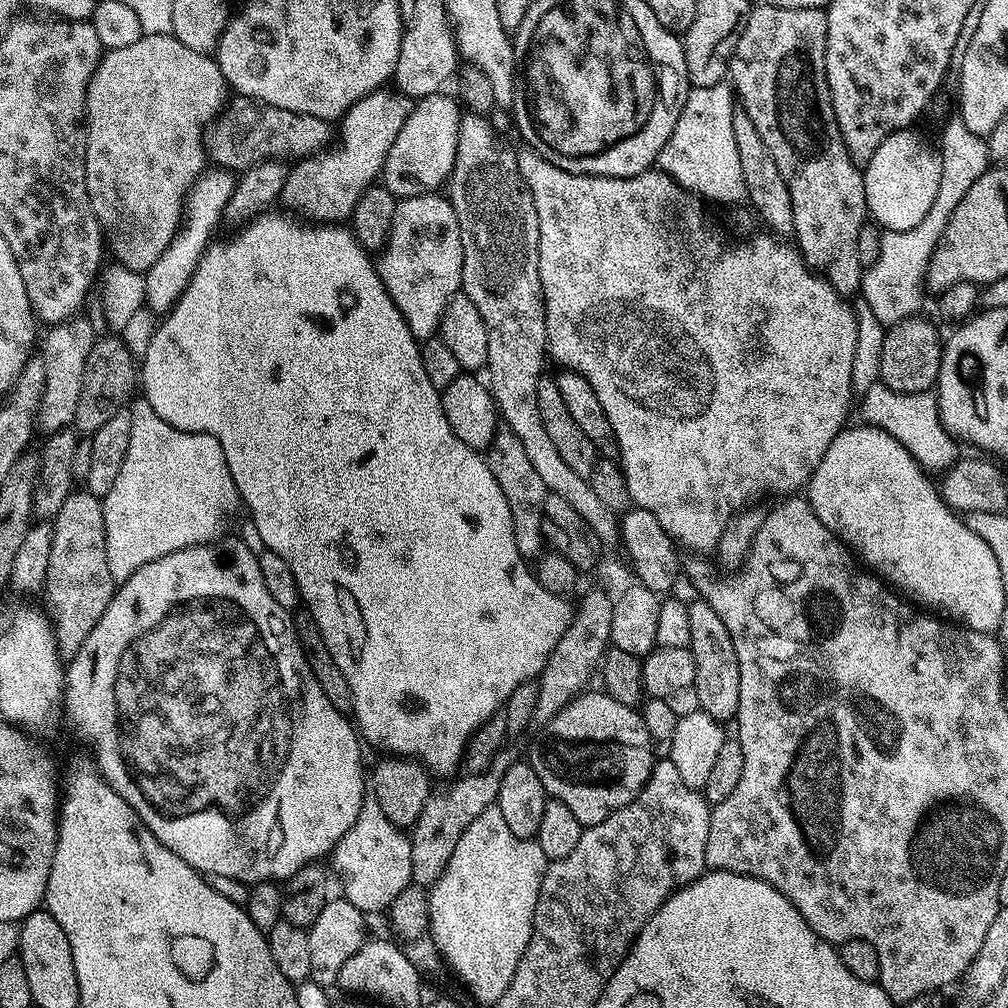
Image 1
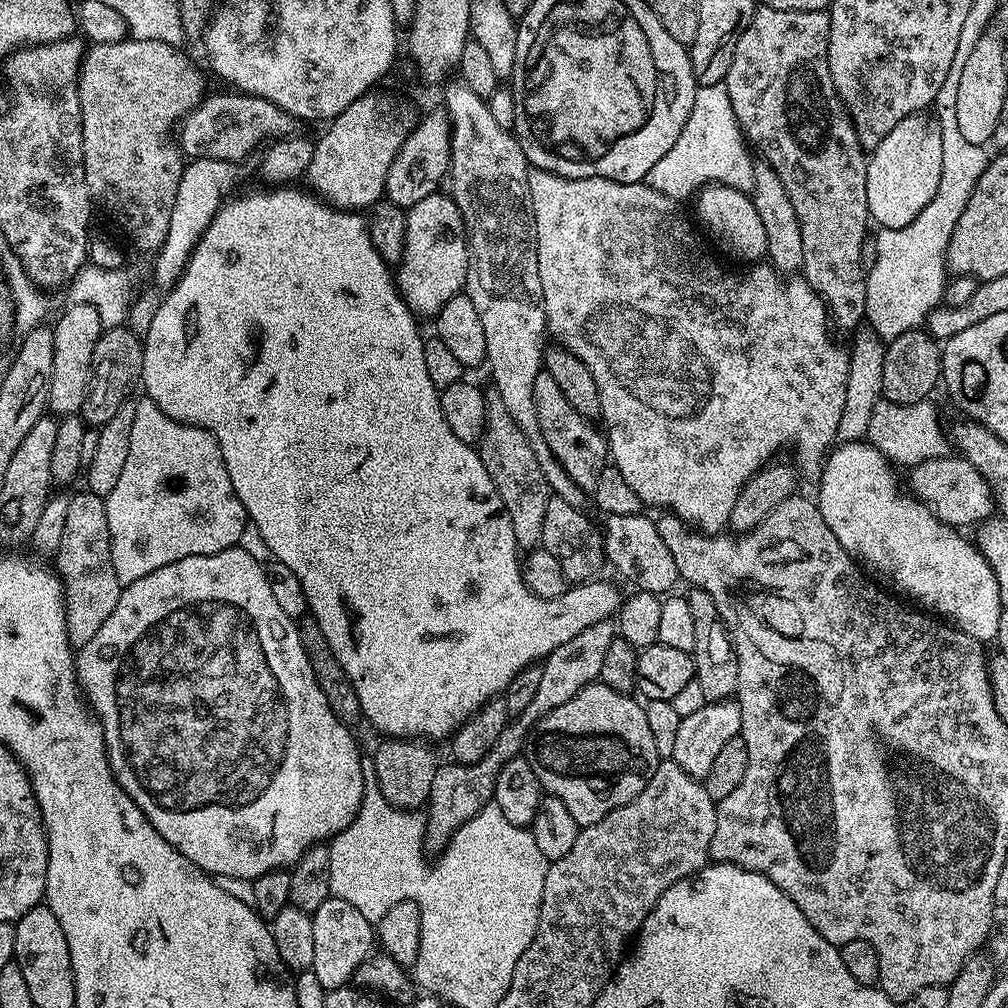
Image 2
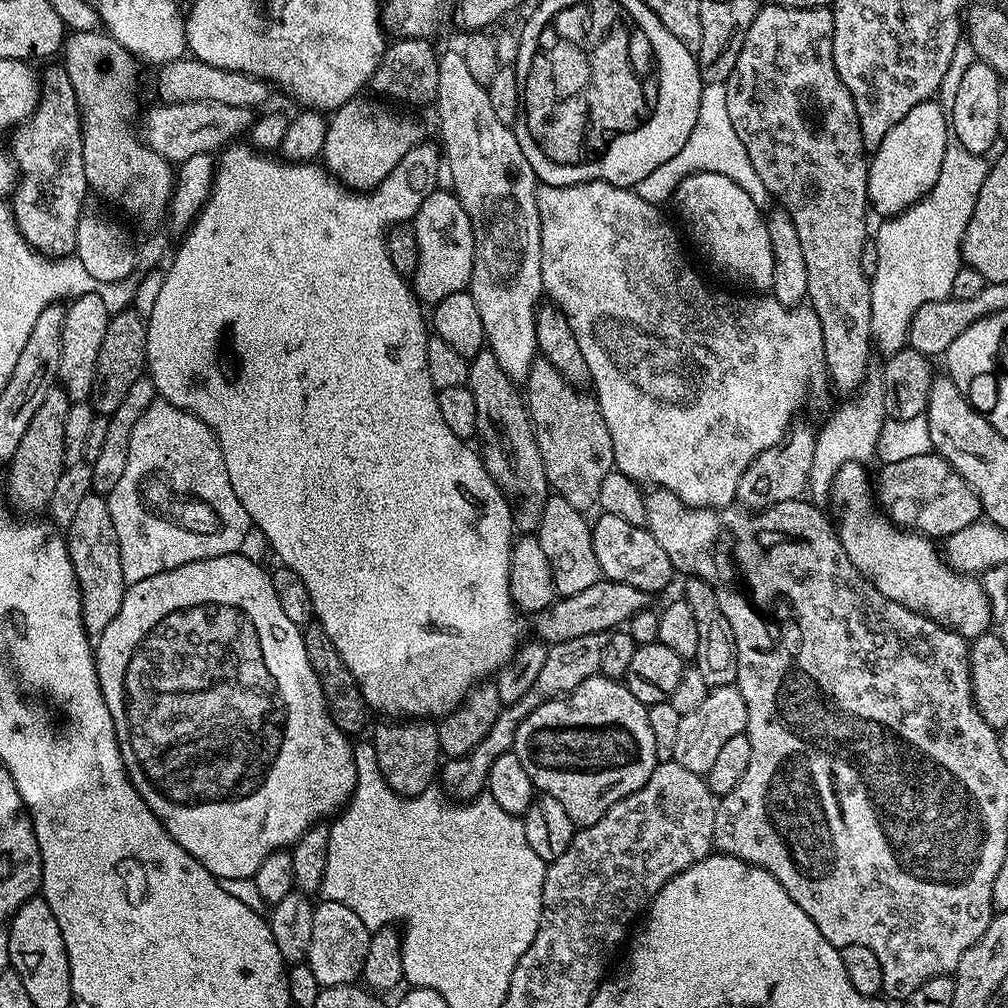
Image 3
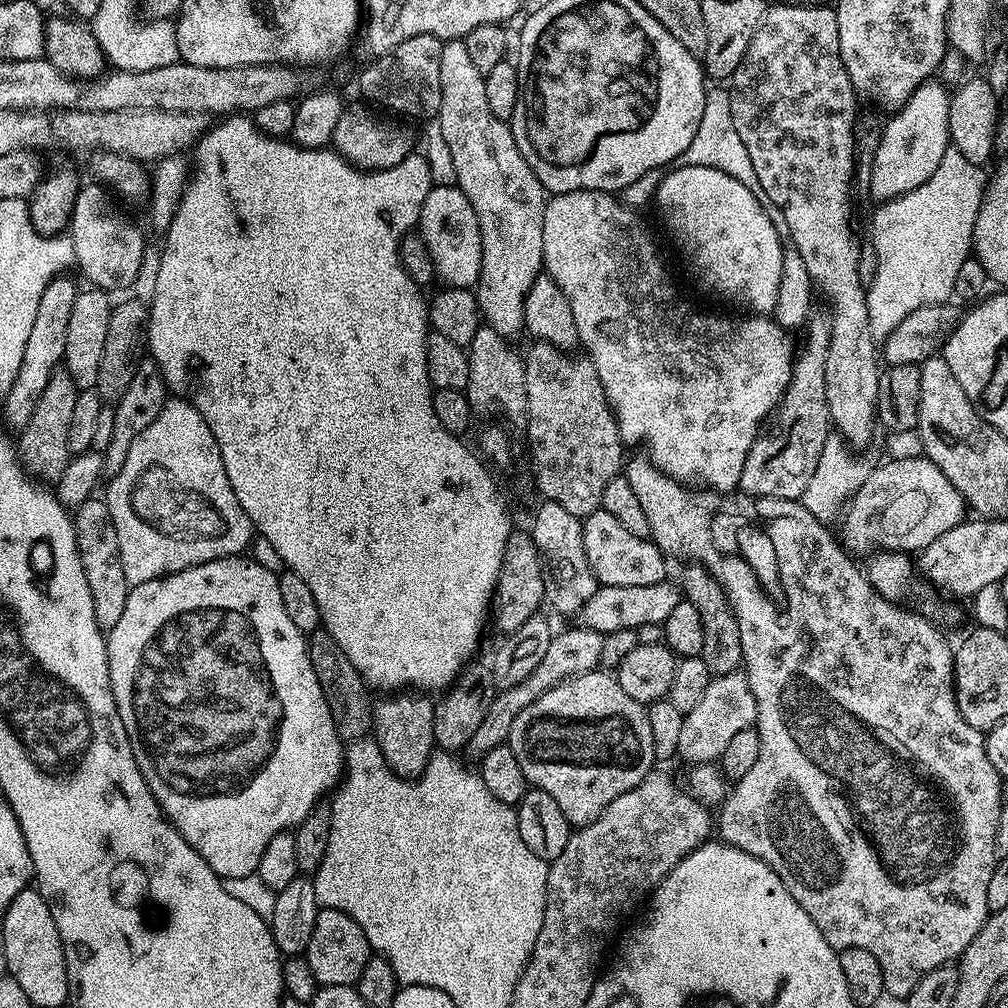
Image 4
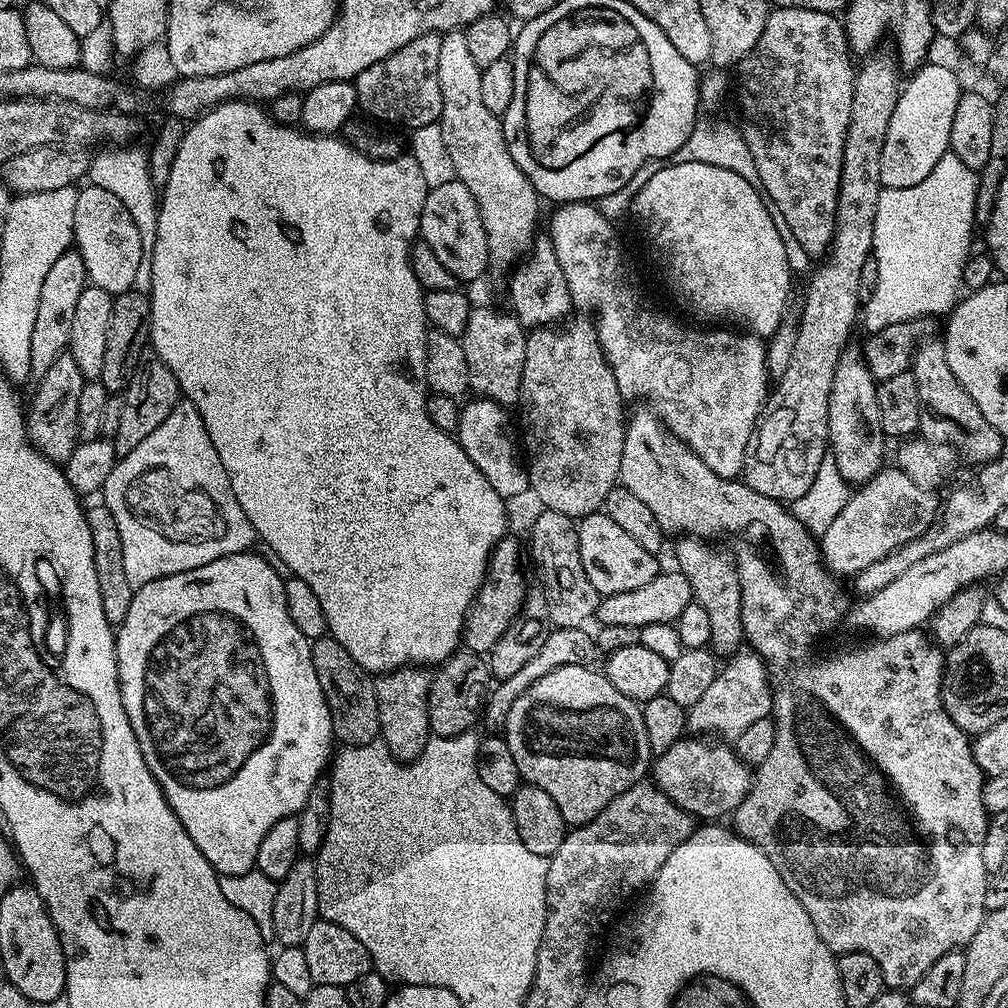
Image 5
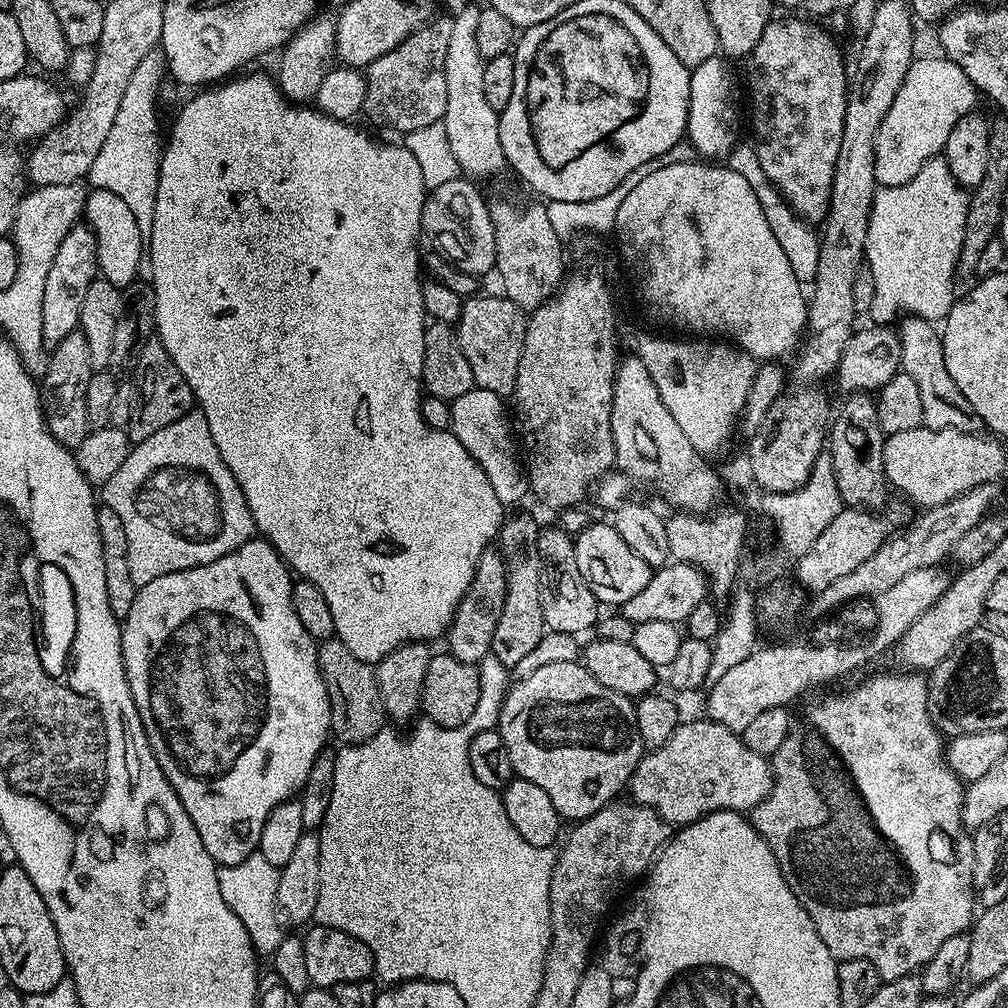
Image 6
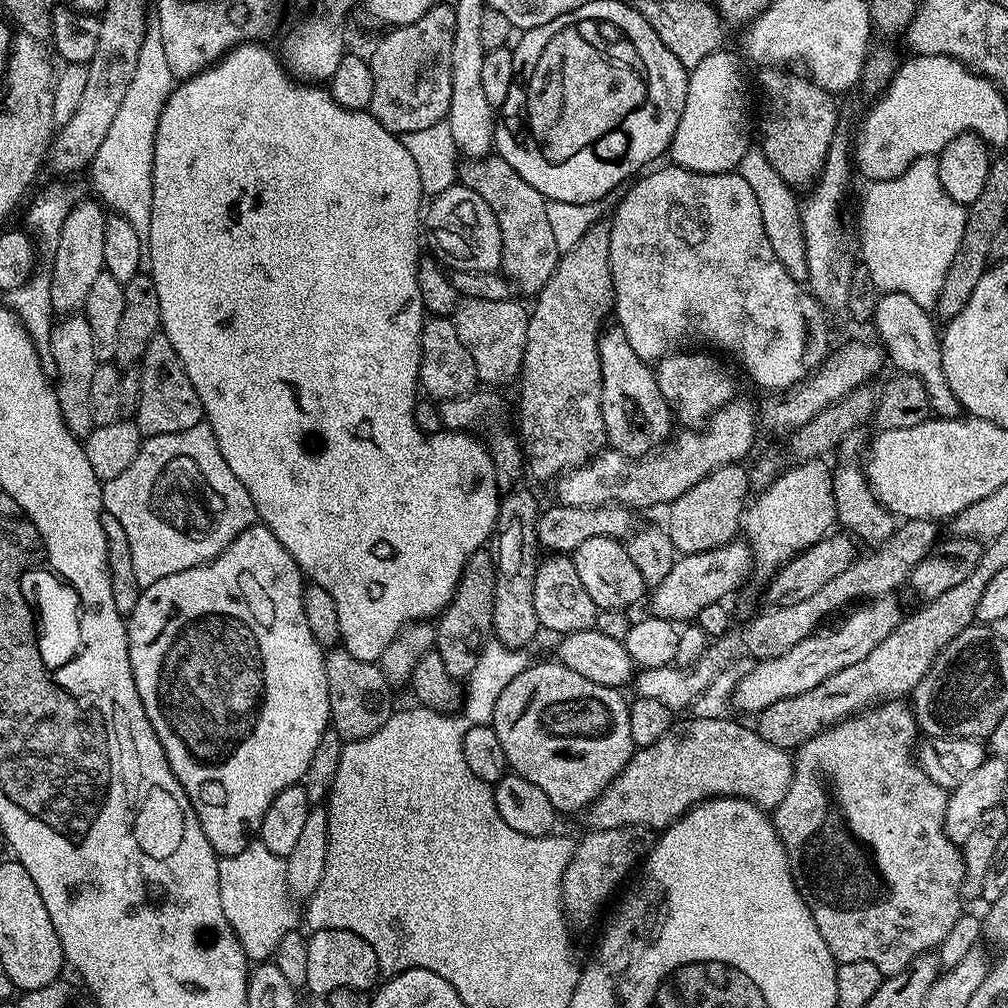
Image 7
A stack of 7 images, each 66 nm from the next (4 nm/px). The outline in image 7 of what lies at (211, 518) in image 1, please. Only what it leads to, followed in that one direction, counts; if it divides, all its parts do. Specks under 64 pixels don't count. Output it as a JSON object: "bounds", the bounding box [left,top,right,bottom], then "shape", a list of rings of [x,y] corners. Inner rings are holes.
{"bounds":[102,422,258,589],"shape":[[[201,422],[196,426],[190,426],[188,430],[174,434],[158,434],[147,437],[141,443],[138,458],[134,458],[134,462],[130,462],[130,466],[126,466],[126,470],[122,470],[122,474],[118,474],[118,478],[110,478],[103,481],[102,484],[105,513],[118,518],[118,522],[122,522],[122,530],[126,530],[126,538],[130,542],[130,558],[134,561],[134,575],[138,578],[141,589],[146,589],[154,582],[167,578],[169,574],[178,574],[182,570],[192,570],[199,564],[207,564],[215,556],[221,555],[226,546],[230,546],[229,540],[212,540],[212,542],[204,540],[198,546],[190,546],[190,542],[178,544],[178,528],[170,526],[170,516],[166,522],[166,520],[156,520],[150,514],[150,510],[146,506],[150,484],[152,484],[156,472],[166,462],[170,462],[170,458],[176,454],[194,456],[214,486],[220,486],[222,492],[232,490],[230,512],[240,512],[240,516],[232,516],[232,520],[234,520],[232,522],[233,537],[234,532],[240,536],[242,530],[246,530],[258,520],[254,502],[250,498],[250,494],[246,494],[246,486],[242,486],[242,482],[238,482],[238,478],[234,478],[234,470],[230,470],[230,466],[226,466],[226,458],[222,458],[222,450],[218,450],[218,438],[214,438],[214,430],[207,422]]]}

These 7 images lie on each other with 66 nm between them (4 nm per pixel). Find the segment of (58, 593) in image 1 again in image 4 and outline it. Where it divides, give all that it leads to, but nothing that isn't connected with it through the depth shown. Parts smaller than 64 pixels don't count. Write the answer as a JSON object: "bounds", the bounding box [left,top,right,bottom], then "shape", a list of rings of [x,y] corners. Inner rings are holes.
{"bounds":[74,498,130,630],"shape":[[[93,498],[76,507],[74,523],[78,554],[90,582],[90,594],[94,598],[94,618],[101,630],[113,628],[118,618],[122,618],[130,587],[122,570],[122,554],[118,550],[118,530],[114,530],[114,518],[110,518],[110,510],[103,499]]]}

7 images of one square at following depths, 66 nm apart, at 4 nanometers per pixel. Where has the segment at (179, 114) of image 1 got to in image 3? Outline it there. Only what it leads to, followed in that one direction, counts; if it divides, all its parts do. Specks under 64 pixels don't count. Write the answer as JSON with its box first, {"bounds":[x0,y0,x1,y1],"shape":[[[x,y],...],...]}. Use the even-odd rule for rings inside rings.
{"bounds":[62,30,174,226],"shape":[[[104,30],[73,32],[62,44],[62,66],[76,91],[82,121],[82,166],[86,170],[86,182],[108,204],[121,208],[136,220],[145,220],[148,226],[156,226],[169,211],[174,185],[174,168],[162,154],[148,147],[139,135],[132,133],[130,122],[136,116],[136,64],[137,57],[123,48]]]}

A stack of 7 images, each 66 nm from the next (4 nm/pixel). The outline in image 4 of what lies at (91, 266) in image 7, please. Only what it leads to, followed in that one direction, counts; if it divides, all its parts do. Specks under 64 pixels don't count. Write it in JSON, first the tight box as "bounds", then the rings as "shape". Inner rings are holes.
{"bounds":[2,274,78,430],"shape":[[[61,274],[48,283],[46,290],[42,290],[38,314],[34,314],[34,326],[26,341],[26,350],[22,353],[18,378],[14,378],[14,386],[10,386],[10,390],[2,397],[4,420],[9,424],[9,429],[19,430],[26,426],[26,422],[30,422],[30,414],[34,414],[34,406],[38,398],[42,398],[42,390],[46,390],[50,374],[61,367],[66,350],[66,329],[70,326],[70,313],[78,291],[78,285],[70,277],[71,275]]]}

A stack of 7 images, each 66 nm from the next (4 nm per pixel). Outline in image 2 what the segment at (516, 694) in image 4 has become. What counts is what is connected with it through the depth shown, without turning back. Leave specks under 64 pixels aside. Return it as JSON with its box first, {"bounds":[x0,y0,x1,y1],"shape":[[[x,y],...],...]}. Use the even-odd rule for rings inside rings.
{"bounds":[424,620,618,853],"shape":[[[603,620],[594,626],[586,626],[586,630],[582,630],[582,634],[578,634],[574,638],[570,638],[570,642],[562,642],[549,656],[545,656],[542,663],[542,679],[538,681],[538,690],[534,694],[530,706],[526,706],[526,710],[515,713],[514,718],[509,719],[506,730],[502,730],[502,734],[498,734],[494,746],[490,746],[490,754],[486,754],[479,760],[477,764],[458,764],[455,762],[441,763],[434,774],[434,783],[430,785],[430,794],[426,805],[426,823],[424,826],[424,838],[429,849],[433,848],[433,853],[443,853],[448,847],[448,843],[452,840],[452,835],[458,831],[466,822],[470,822],[470,818],[474,818],[474,814],[478,814],[487,804],[493,803],[496,794],[496,783],[498,782],[498,774],[502,770],[502,766],[506,766],[506,762],[510,762],[510,758],[521,755],[524,745],[528,742],[528,734],[533,726],[546,714],[550,714],[550,710],[558,710],[558,706],[562,706],[562,702],[570,702],[570,698],[574,698],[574,694],[578,694],[578,690],[582,690],[587,684],[594,684],[599,681],[600,671],[602,670],[602,661],[606,659],[606,649],[609,648],[610,642],[618,639],[617,625],[612,620]]]}

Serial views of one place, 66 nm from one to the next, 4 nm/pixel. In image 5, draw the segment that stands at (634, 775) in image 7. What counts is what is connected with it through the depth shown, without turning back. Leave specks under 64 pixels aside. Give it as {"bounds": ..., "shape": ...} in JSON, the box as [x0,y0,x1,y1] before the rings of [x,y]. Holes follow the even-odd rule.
{"bounds":[650,738,753,822],"shape":[[[685,738],[674,742],[666,754],[655,757],[650,768],[651,783],[670,802],[700,822],[716,822],[721,819],[719,816],[735,812],[742,798],[746,798],[753,779],[753,769],[736,757],[735,747],[716,738]]]}

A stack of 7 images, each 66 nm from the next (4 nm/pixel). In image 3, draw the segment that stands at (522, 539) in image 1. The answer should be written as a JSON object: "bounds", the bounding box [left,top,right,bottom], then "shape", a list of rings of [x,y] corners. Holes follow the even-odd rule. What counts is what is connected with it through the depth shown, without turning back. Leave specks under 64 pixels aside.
{"bounds":[466,351,550,534],"shape":[[[490,351],[471,357],[466,387],[474,394],[474,407],[478,410],[478,451],[484,457],[484,465],[494,482],[512,507],[512,522],[520,534],[532,534],[542,522],[542,510],[550,495],[546,478],[546,466],[542,466],[542,454],[538,450],[532,421],[528,419],[525,397],[518,389],[517,381],[510,379],[506,370],[498,364],[498,358]]]}

